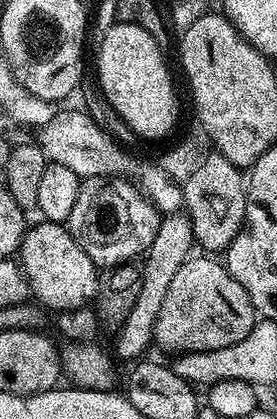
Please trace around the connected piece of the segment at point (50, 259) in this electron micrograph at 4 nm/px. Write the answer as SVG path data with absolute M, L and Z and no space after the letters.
M52 220L38 223L30 225L17 253L18 263L31 284L34 299L44 309L55 314L88 307L99 294L100 269L89 258L89 254L85 254L85 250L77 246L66 223L55 224Z

